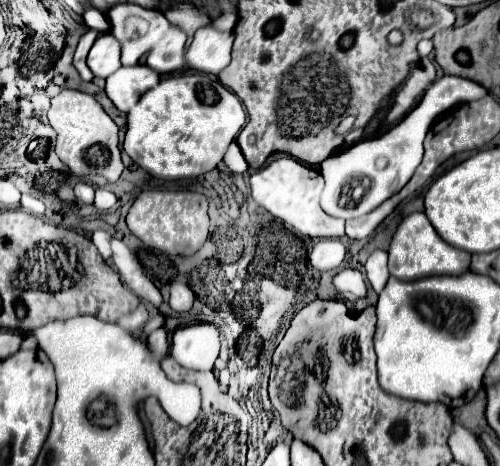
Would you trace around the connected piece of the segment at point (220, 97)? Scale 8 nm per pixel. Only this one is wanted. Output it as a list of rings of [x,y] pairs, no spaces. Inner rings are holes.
[[[174,74],[160,80],[160,84],[148,90],[138,100],[138,104],[128,112],[128,132],[122,146],[126,154],[154,178],[162,180],[196,178],[218,166],[226,148],[242,130],[244,122],[246,112],[238,96],[224,88],[218,80],[210,78],[210,74]]]

